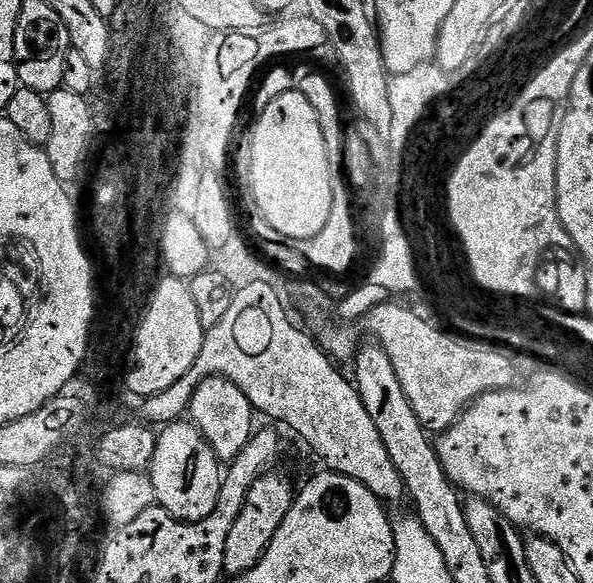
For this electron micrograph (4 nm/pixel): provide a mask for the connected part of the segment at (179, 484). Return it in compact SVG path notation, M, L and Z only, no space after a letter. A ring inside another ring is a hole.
M192 421L170 422L162 430L157 434L153 463L147 470L147 475L154 482L156 505L161 506L179 522L202 522L217 507L223 477L222 463L212 444L202 436Z

